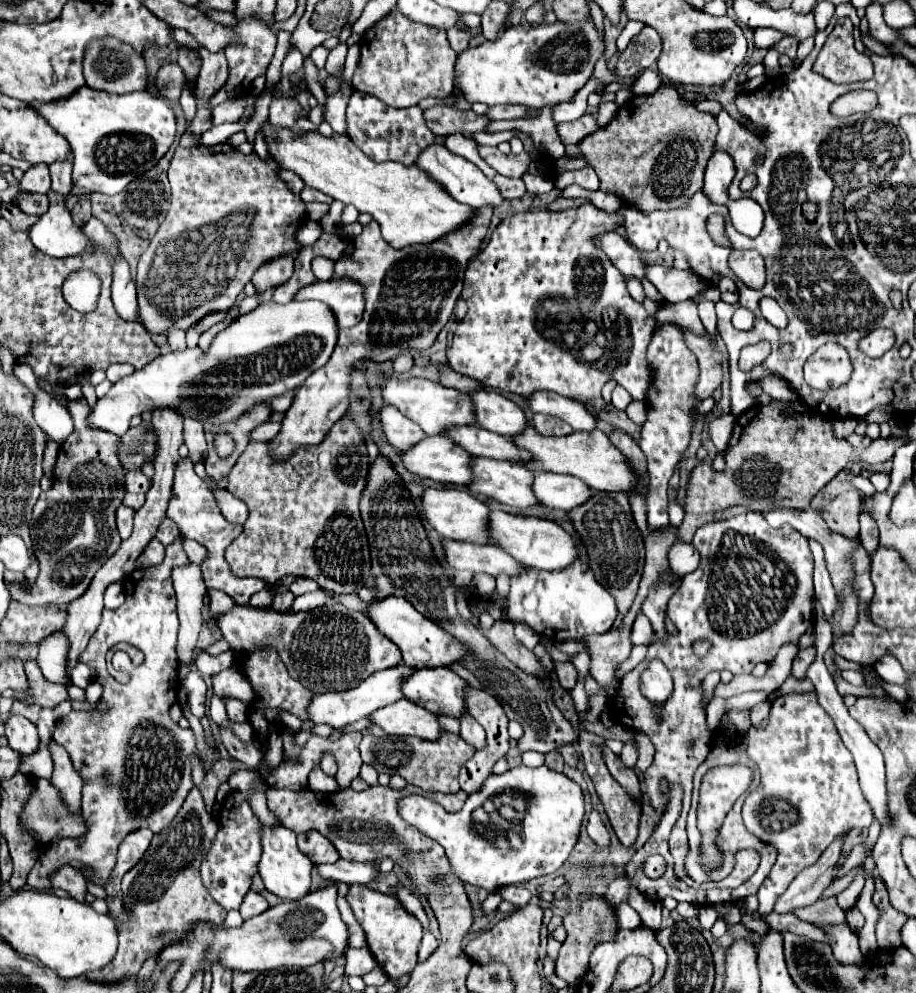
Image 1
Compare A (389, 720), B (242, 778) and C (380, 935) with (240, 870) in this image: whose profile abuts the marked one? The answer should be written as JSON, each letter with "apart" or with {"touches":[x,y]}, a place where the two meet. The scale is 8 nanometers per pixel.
{"A":"apart","B":{"touches":[241,791]},"C":"apart"}

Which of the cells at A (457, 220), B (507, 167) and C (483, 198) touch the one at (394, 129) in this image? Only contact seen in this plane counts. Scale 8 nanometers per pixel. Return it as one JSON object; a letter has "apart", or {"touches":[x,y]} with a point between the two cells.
{"A":{"touches":[376,160]},"B":"apart","C":{"touches":[425,149]}}

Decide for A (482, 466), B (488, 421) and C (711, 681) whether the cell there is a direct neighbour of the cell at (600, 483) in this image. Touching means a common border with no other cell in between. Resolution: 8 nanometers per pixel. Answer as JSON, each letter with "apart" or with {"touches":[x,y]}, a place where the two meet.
{"A":{"touches":[529,469]},"B":{"touches":[521,431]},"C":"apart"}

